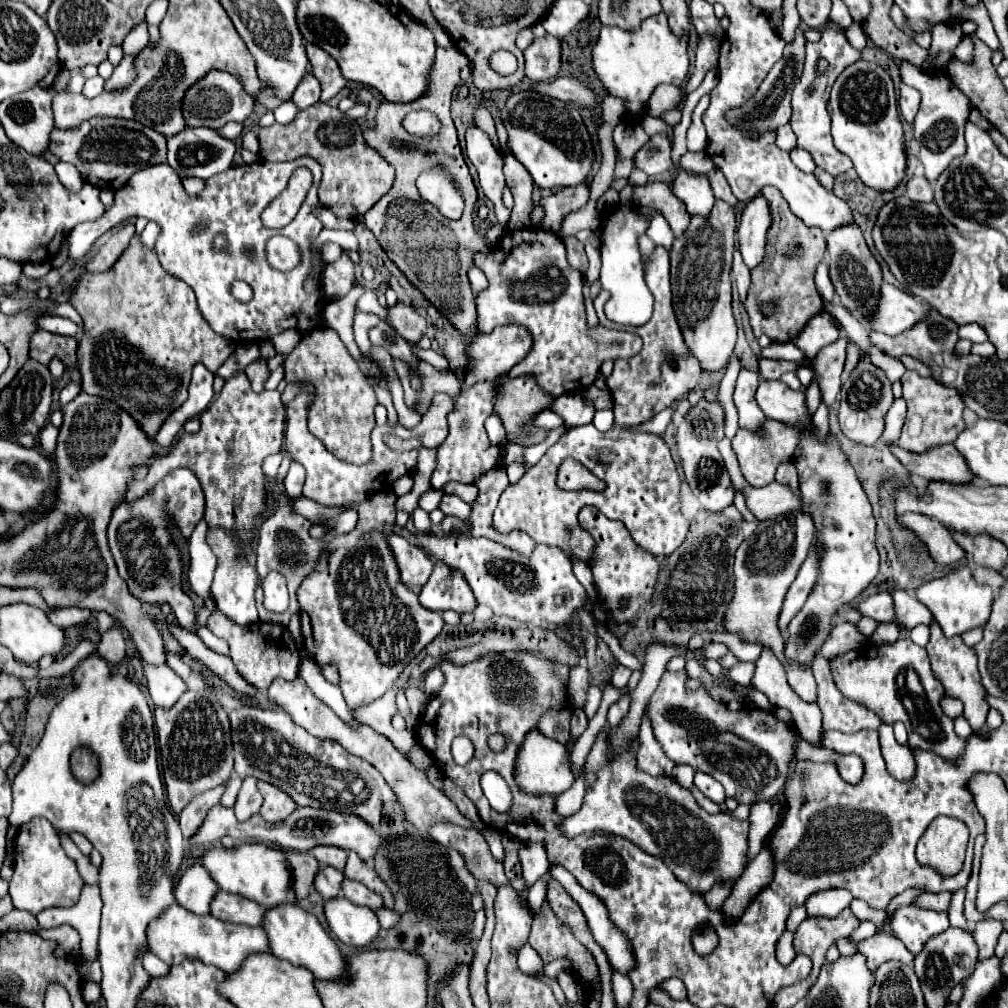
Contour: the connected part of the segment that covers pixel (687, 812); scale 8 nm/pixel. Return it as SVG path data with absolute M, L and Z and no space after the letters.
M606 728L598 734L598 738L596 738L596 742L594 742L594 746L588 754L584 772L596 772L598 780L592 788L588 788L580 812L562 820L562 834L568 840L572 840L580 834L598 832L598 830L626 838L632 844L640 846L644 852L658 856L674 872L674 876L678 880L686 882L690 886L690 890L696 890L696 892L702 892L702 894L706 894L712 888L712 884L716 884L720 880L728 880L728 878L736 880L744 872L746 850L748 850L748 822L740 822L740 820L732 818L730 814L708 814L708 812L704 812L696 804L696 800L692 798L690 790L676 784L676 780L672 780L668 776L654 778L646 772L636 770L636 758L634 758L632 752L624 752L624 756L612 758Z

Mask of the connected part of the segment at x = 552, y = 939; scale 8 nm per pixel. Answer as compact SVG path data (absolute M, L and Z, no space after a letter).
M544 904L544 914L546 914L544 920L534 920L532 924L530 946L542 956L544 962L568 956L572 960L572 970L576 970L584 978L588 988L592 988L594 978L598 974L592 954L580 942L576 942L568 926L556 920L548 904Z

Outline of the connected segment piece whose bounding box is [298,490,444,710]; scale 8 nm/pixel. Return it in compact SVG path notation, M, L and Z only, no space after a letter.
M392 490L376 492L376 496L368 496L368 500L358 506L358 512L358 526L352 532L336 536L328 542L328 552L320 558L316 570L298 588L306 654L318 666L332 664L338 668L340 690L352 710L384 696L384 692L394 686L402 670L442 632L444 626L440 614L426 610L418 602L418 596L400 582L394 556L384 542L382 530L394 526L396 520L396 494Z

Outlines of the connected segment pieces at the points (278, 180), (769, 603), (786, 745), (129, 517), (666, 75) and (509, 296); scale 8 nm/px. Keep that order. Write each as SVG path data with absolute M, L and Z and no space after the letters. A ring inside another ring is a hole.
M308 156L298 158L294 162L254 162L250 166L230 168L206 180L206 188L198 196L188 196L182 188L178 174L168 164L158 164L142 172L136 172L136 176L132 176L128 184L124 184L116 192L114 204L104 212L104 216L100 216L100 220L94 220L94 224L78 224L70 232L70 256L82 258L94 244L94 240L100 238L104 232L108 232L110 228L118 226L128 218L144 216L148 220L158 222L162 228L162 234L156 242L156 252L162 268L178 280L184 280L194 290L200 314L204 316L204 320L208 320L214 332L232 342L260 340L260 334L280 334L290 328L296 328L300 336L308 336L310 332L322 326L322 312L326 306L326 300L320 290L310 294L304 290L304 282L314 274L316 266L320 268L318 276L322 274L322 260L316 258L310 248L310 240L316 238L322 230L322 222L312 214L312 210L320 204L320 178L320 164ZM300 166L310 168L314 182L296 218L280 230L264 228L260 224L262 210L284 190L284 184L288 184L292 170ZM196 224L204 224L200 234L192 234ZM218 230L228 236L232 244L232 256L212 252L210 240L218 234ZM276 234L288 236L300 246L302 264L296 270L272 270L266 264L264 254L260 254L264 242ZM234 280L244 280L252 286L254 296L250 302L238 302L230 294L230 286Z
M794 512L794 522L786 522L786 528L780 528L778 522L778 536L776 524L772 522L758 522L758 538L748 538L740 544L736 550L736 562L734 562L734 574L736 574L736 592L728 606L728 612L724 616L724 626L728 632L742 634L746 642L758 640L762 644L768 644L774 654L783 664L786 678L790 686L808 702L816 702L816 680L812 676L812 670L804 668L800 662L787 662L784 655L785 641L788 631L781 632L777 627L778 614L782 608L782 600L794 582L814 536L814 522L808 512Z
M686 670L664 672L660 688L650 698L646 710L664 754L676 764L690 764L714 776L724 786L726 796L736 798L740 804L756 804L776 796L788 778L788 766L798 750L798 738L792 726L766 710L742 708L728 712L704 688L690 694L686 680Z
M176 468L172 470L164 480L160 480L148 494L144 494L134 504L120 504L114 508L110 524L108 524L108 546L116 560L118 574L122 580L126 580L128 590L132 596L136 596L140 602L148 604L162 604L168 602L176 614L176 620L182 628L192 630L194 628L194 604L190 596L182 590L182 552L178 546L178 540L170 534L168 526L178 526L178 534L182 540L188 542L194 526L202 520L204 514L204 492L188 468ZM156 552L156 562L148 562L148 574L140 574L142 560L140 554Z
M664 12L654 16L654 38L640 26L634 30L602 26L600 40L592 48L592 68L604 90L624 102L626 118L638 118L658 84L684 84L688 78L688 38L680 40L670 32Z
M542 230L532 232L530 238L526 238L526 234L528 232L520 232L520 246L516 250L494 250L488 256L476 256L476 266L486 272L490 282L476 298L478 330L488 332L504 324L526 326L534 338L532 354L516 364L507 377L530 374L544 392L558 398L564 392L590 386L604 360L636 356L642 348L642 340L632 332L610 330L600 324L590 330L586 324L582 274L568 264L560 238L546 232L542 234Z

